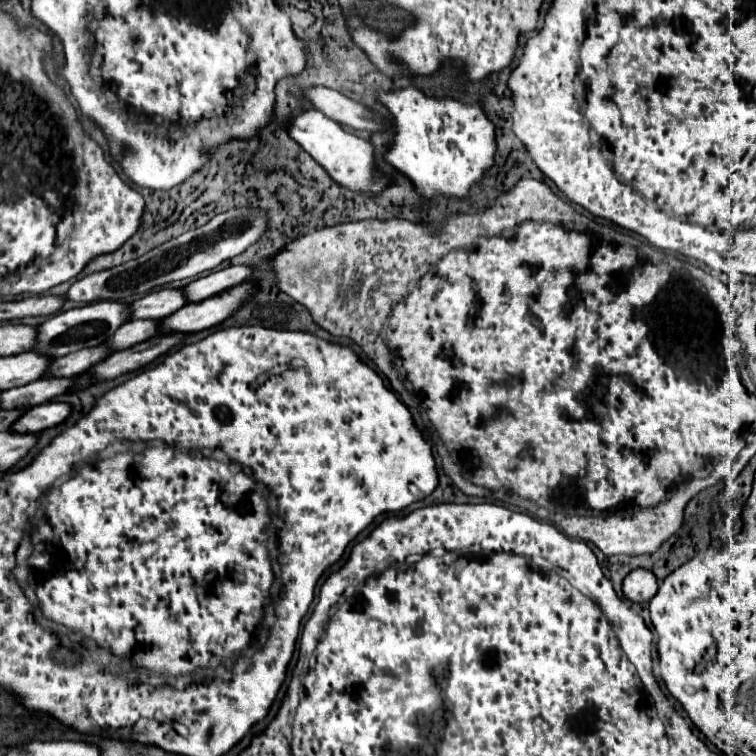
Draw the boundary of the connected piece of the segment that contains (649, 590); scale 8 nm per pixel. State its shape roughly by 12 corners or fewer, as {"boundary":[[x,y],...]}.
{"boundary":[[634,569],[622,583],[634,603],[652,599],[658,581],[648,569]]}

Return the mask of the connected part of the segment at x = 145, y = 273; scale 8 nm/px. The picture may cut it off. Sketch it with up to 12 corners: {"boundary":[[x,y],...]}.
{"boundary":[[230,209],[134,261],[78,279],[74,303],[120,301],[212,271],[266,231]]}

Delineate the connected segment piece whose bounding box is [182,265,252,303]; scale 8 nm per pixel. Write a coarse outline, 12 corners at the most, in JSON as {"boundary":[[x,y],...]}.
{"boundary":[[230,265],[182,287],[190,303],[242,283],[252,269]]}

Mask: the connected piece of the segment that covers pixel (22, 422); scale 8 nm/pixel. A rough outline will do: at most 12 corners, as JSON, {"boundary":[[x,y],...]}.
{"boundary":[[66,403],[26,409],[10,431],[40,433],[70,415]]}

